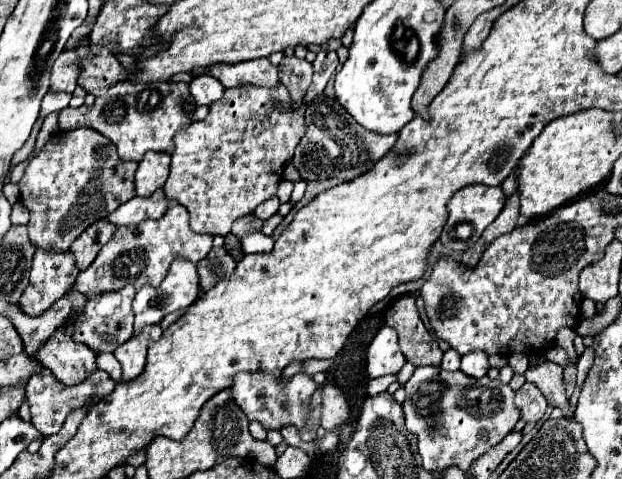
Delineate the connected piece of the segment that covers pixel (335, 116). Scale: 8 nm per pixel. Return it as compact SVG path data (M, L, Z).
M319 94L313 102L307 104L305 126L307 132L297 144L293 156L293 164L305 182L327 178L353 180L369 172L375 166L375 162L381 160L381 156L385 156L393 148L397 140L397 134L381 136L365 132L365 128L361 128L351 116L347 116L345 108L341 108L341 104L335 98L329 98L325 94Z

